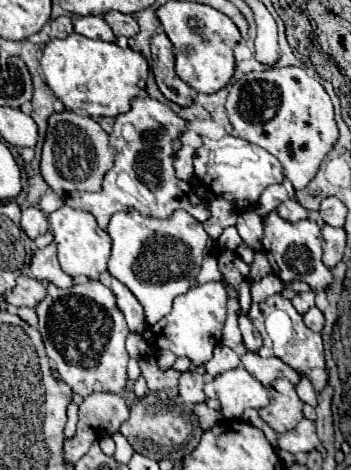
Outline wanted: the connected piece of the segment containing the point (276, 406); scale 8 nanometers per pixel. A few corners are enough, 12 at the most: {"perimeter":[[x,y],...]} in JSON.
{"perimeter":[[285,379],[271,383],[259,415],[275,433],[303,419],[303,401]]}

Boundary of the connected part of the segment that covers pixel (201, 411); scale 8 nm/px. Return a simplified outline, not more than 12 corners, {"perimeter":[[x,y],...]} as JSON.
{"perimeter":[[205,403],[193,407],[203,429],[223,421],[221,411],[209,409]]}

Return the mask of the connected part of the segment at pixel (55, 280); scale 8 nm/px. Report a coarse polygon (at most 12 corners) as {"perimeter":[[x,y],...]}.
{"perimeter":[[55,245],[37,249],[31,273],[37,281],[71,287],[63,273]]}

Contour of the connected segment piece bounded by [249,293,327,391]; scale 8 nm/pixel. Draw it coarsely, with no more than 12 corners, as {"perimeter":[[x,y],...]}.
{"perimeter":[[289,299],[253,303],[261,357],[279,357],[325,389],[321,335]]}

